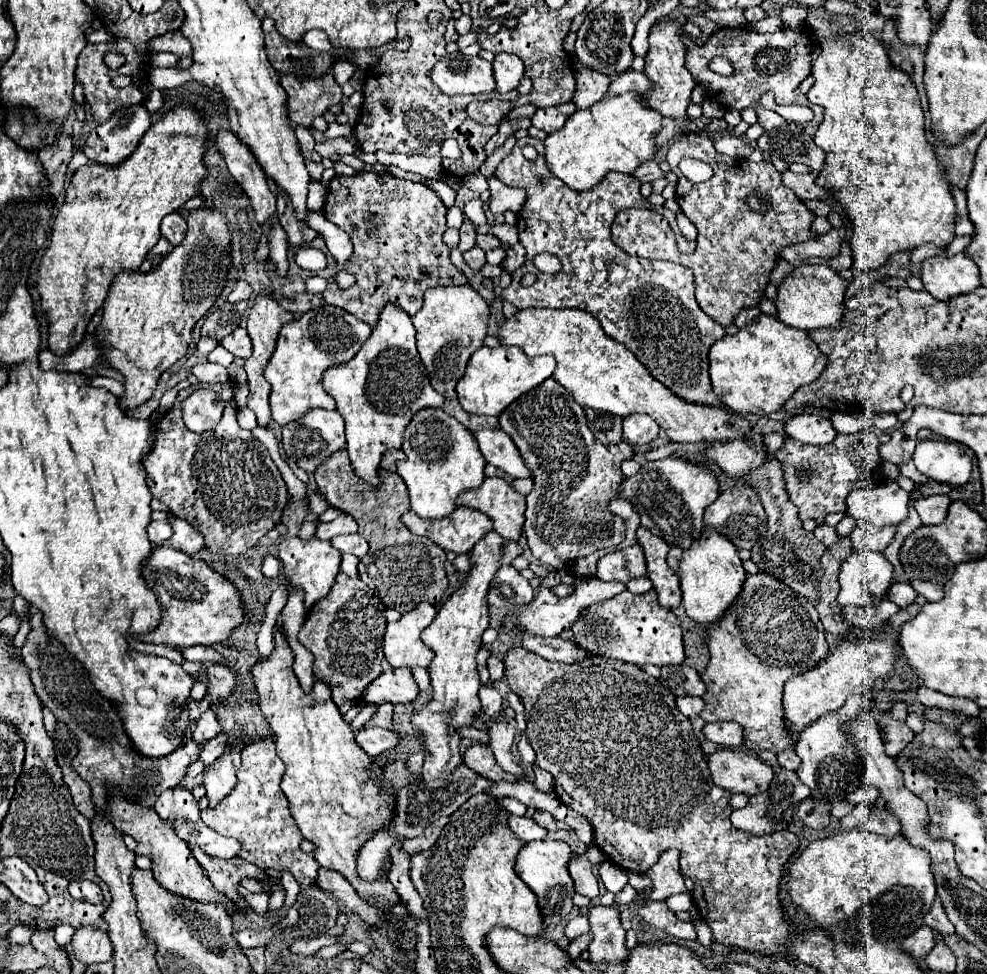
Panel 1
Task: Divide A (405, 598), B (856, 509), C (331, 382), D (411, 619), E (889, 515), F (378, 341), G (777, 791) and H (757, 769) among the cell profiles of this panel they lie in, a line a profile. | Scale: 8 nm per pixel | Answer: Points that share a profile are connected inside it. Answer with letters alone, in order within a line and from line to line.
A
B E
C F
D
G
H

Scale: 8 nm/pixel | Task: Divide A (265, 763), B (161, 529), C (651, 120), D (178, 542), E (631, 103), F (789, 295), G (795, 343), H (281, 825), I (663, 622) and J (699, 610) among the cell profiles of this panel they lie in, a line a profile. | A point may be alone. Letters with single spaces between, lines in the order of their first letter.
A H
B
C E
D
F
G
I
J

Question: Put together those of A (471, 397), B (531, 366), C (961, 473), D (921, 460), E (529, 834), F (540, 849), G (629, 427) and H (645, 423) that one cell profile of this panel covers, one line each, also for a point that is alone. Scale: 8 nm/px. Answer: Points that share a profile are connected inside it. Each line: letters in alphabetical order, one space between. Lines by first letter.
A B
C D
E
F
G H

